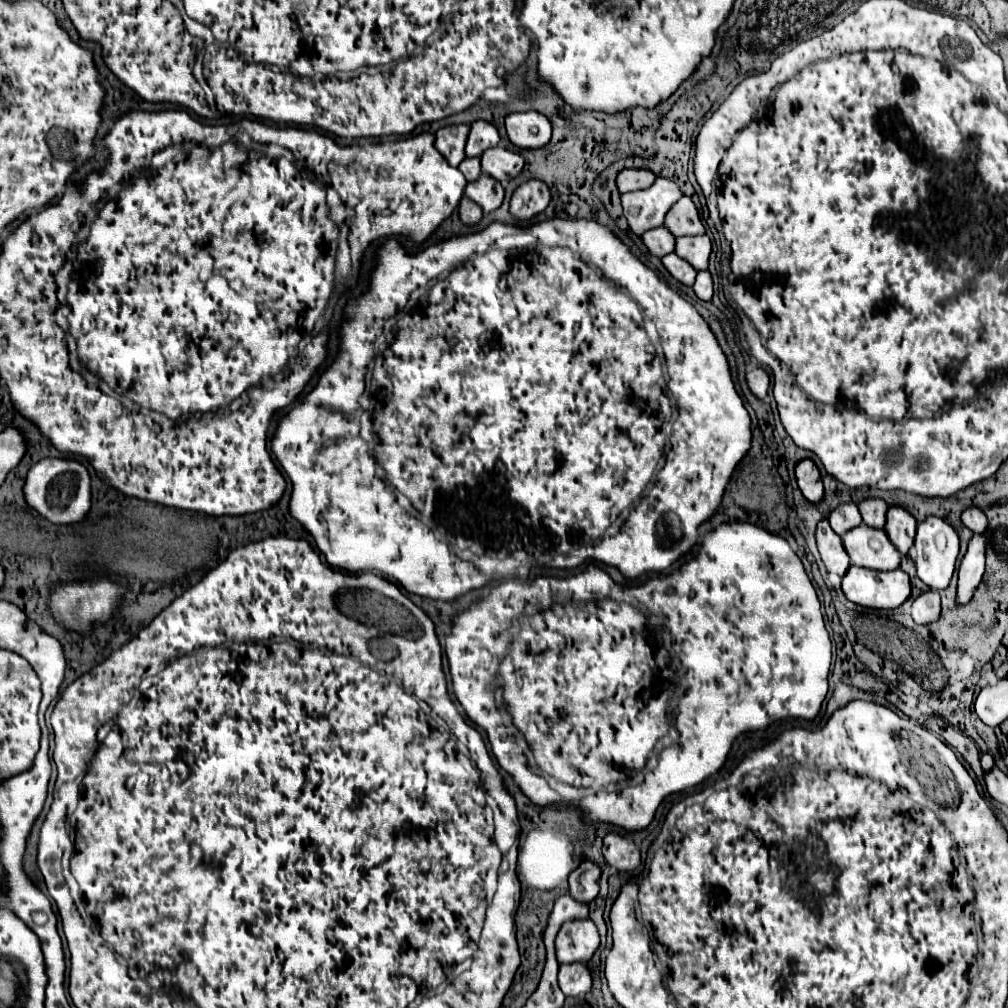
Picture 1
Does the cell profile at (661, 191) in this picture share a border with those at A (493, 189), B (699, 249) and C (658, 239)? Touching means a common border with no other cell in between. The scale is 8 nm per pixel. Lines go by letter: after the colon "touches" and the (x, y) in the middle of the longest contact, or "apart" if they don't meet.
A: apart
B: apart
C: touches (651, 229)

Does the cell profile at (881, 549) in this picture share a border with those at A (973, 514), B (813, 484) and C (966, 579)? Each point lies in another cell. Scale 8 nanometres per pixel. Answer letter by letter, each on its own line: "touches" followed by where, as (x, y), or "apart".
A: apart
B: apart
C: apart

